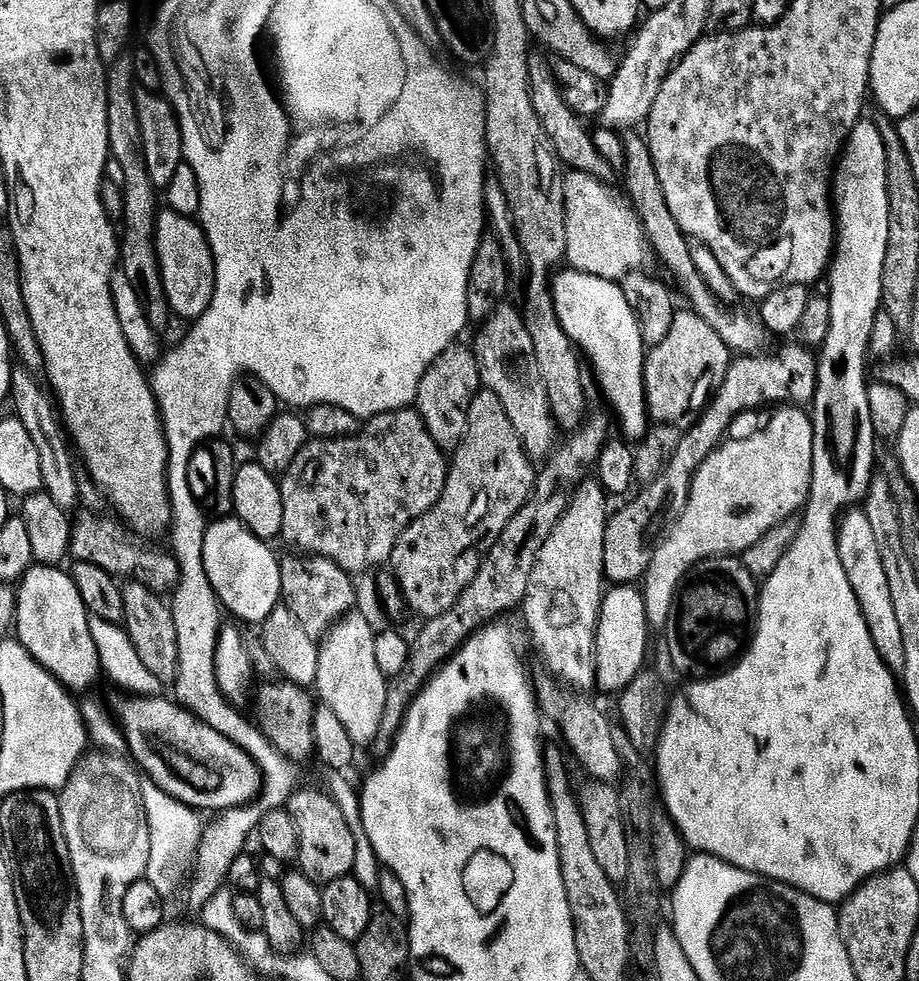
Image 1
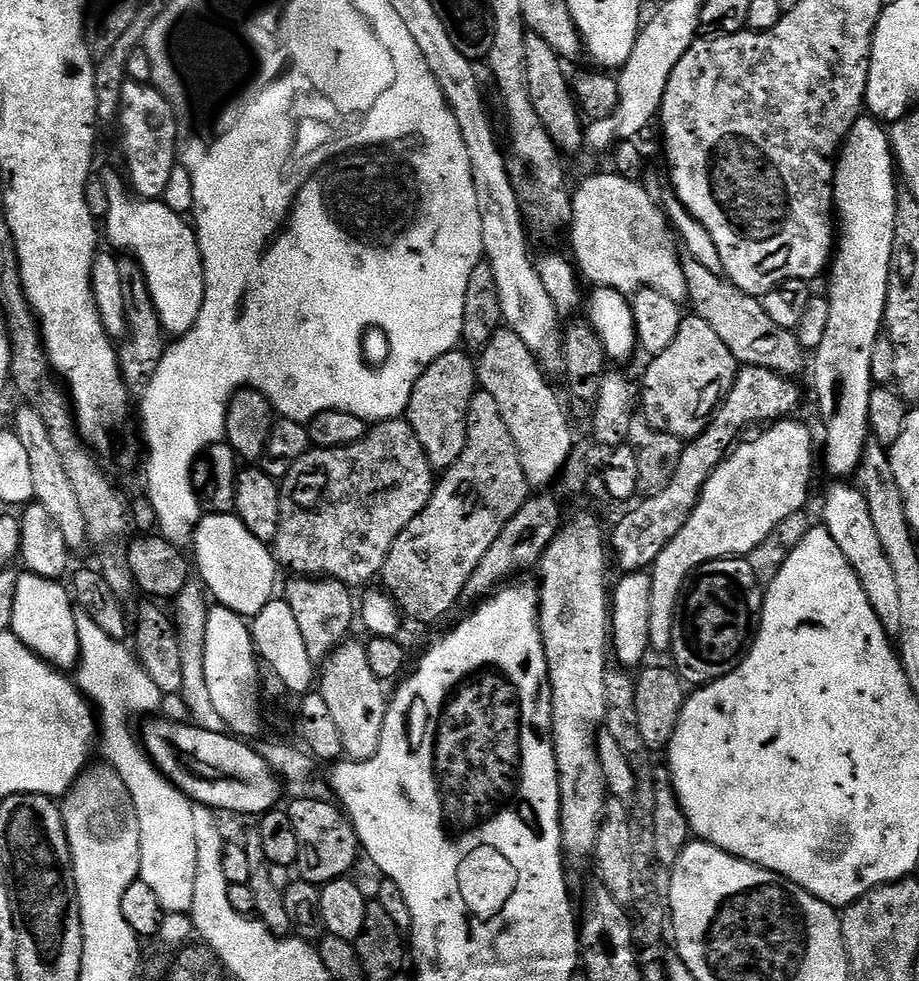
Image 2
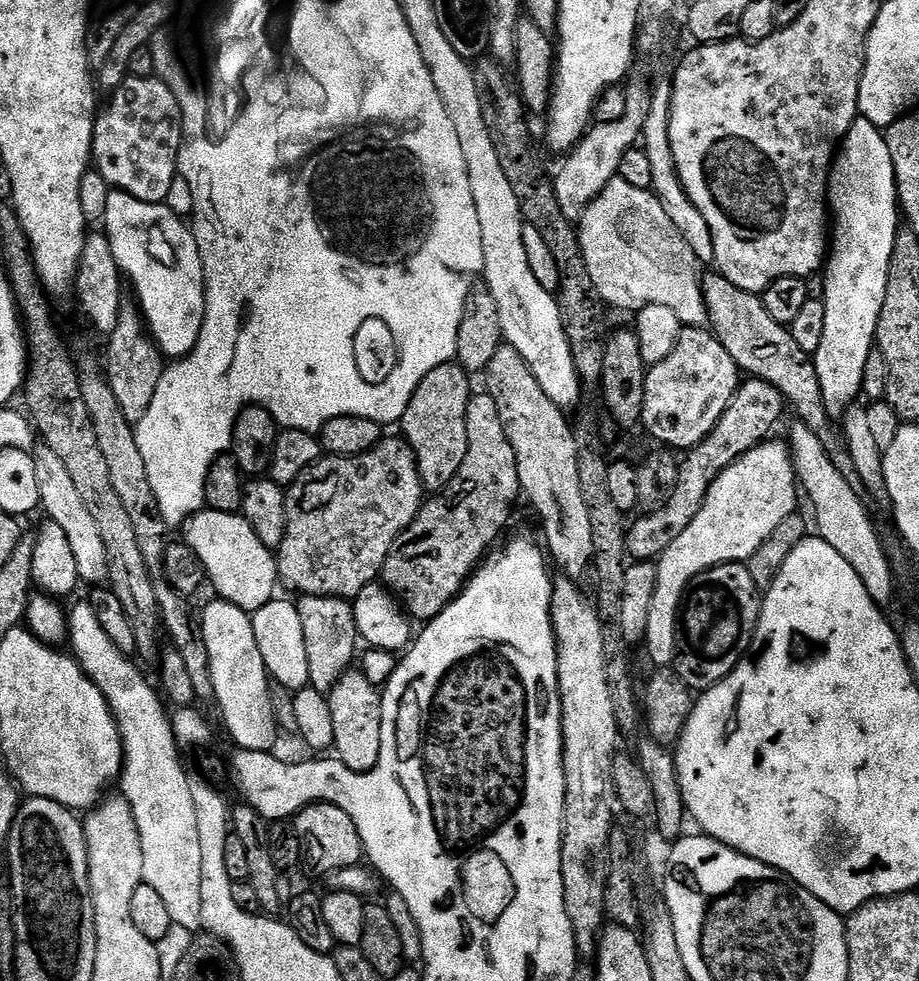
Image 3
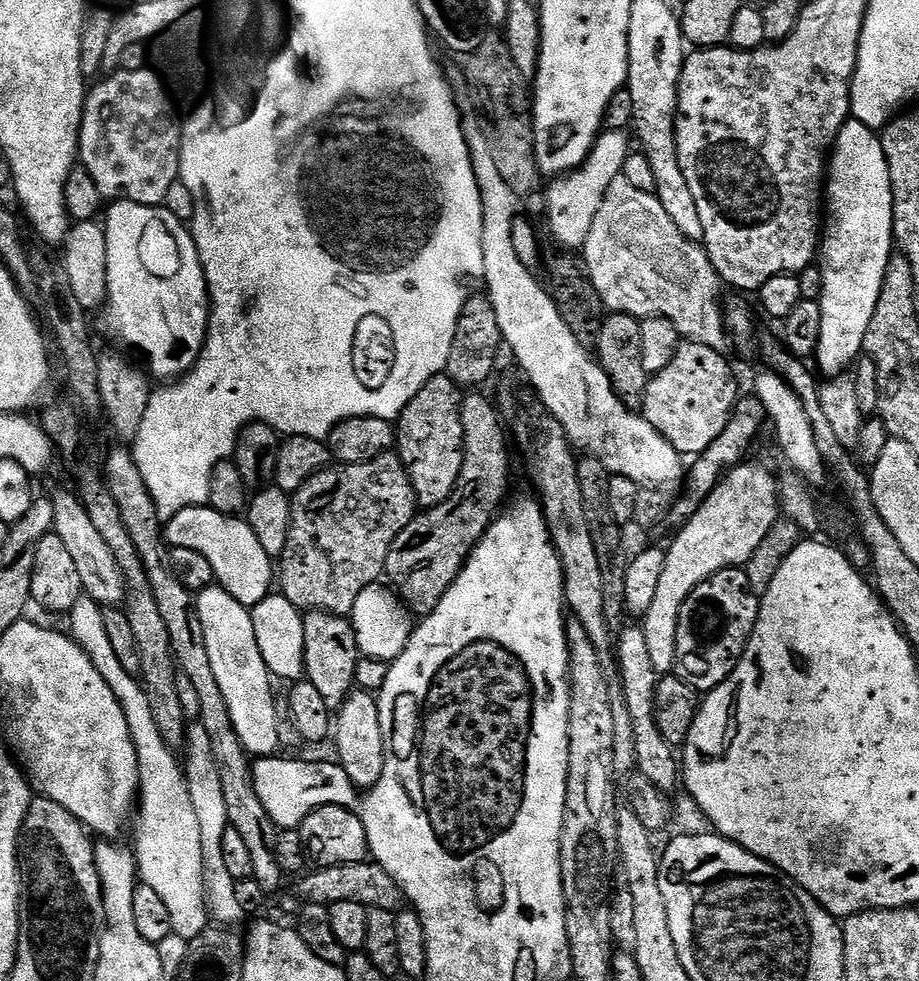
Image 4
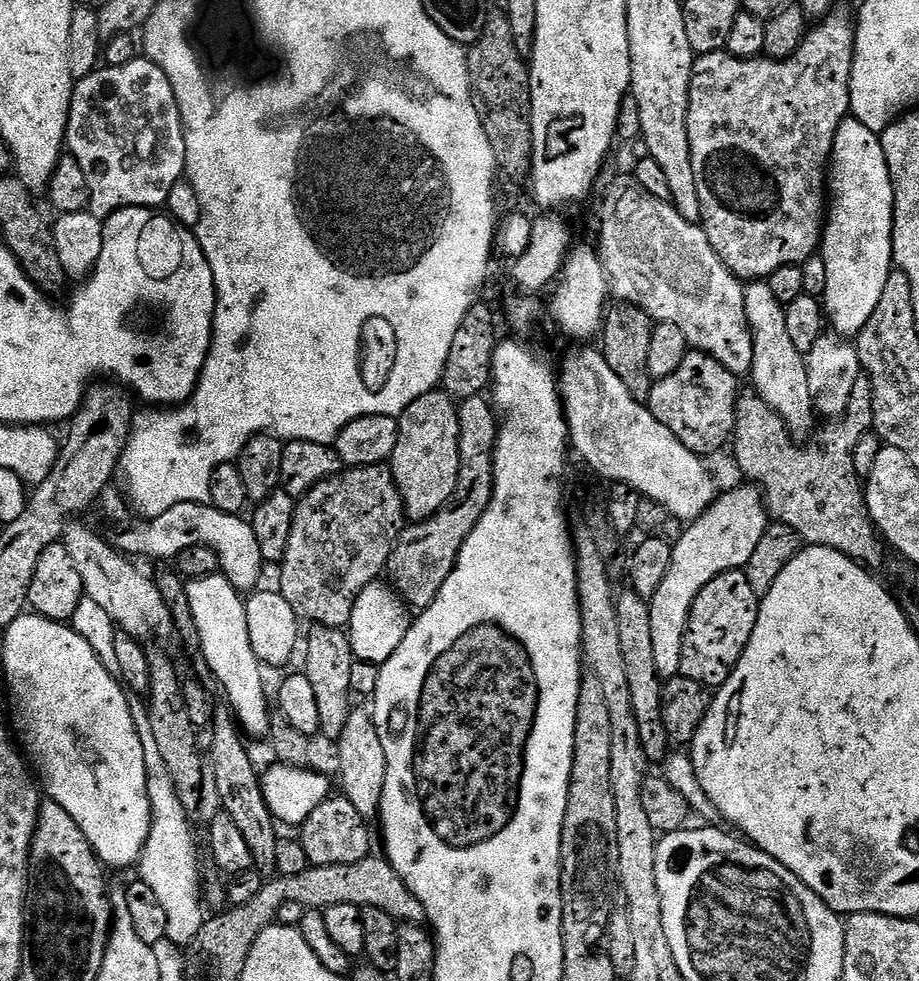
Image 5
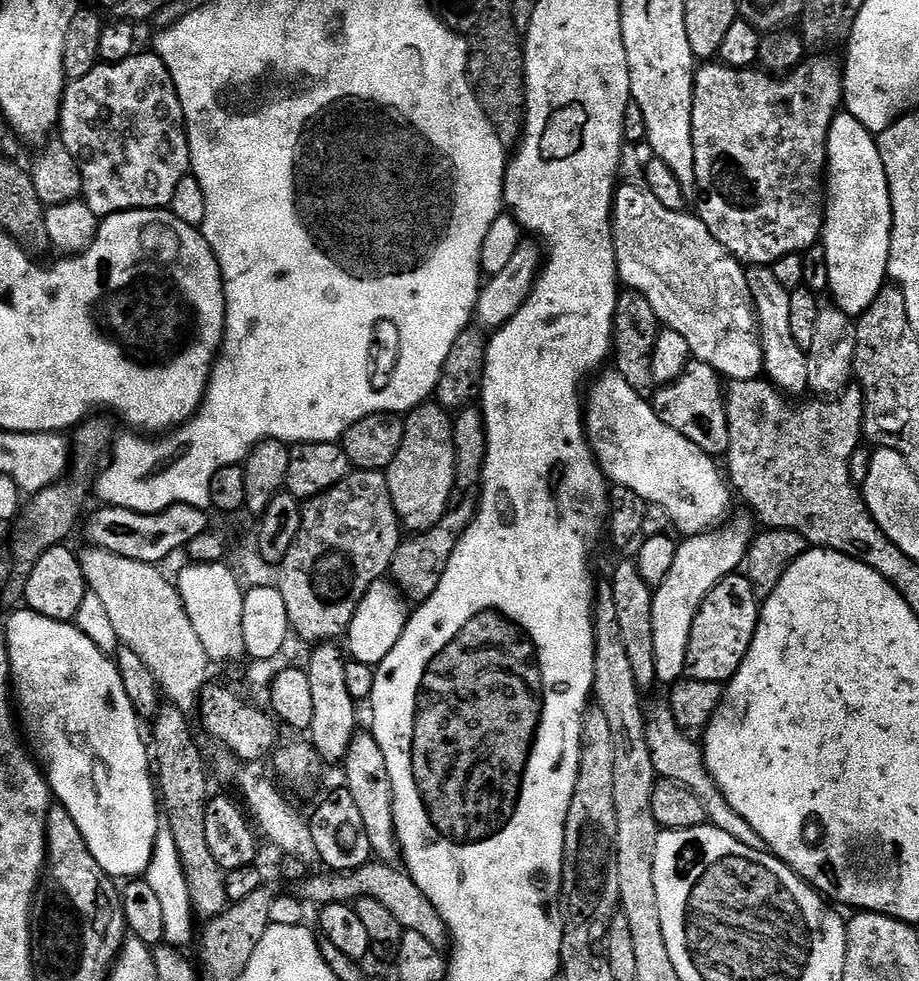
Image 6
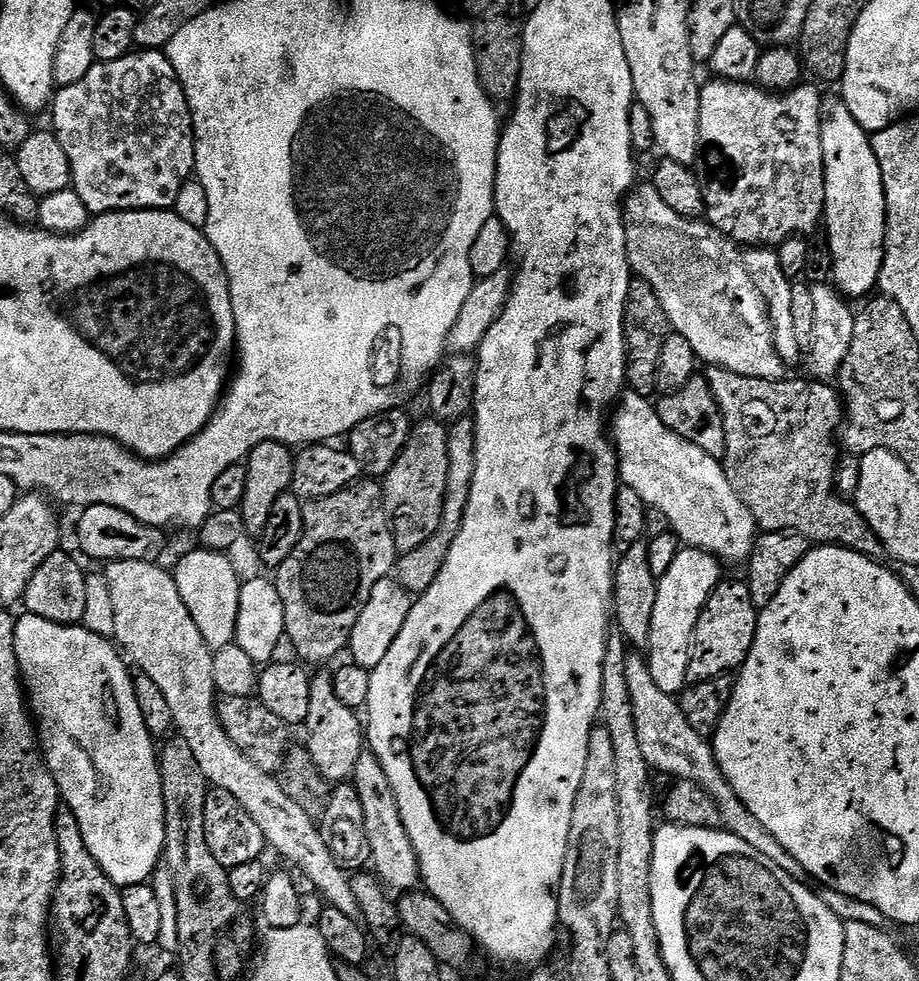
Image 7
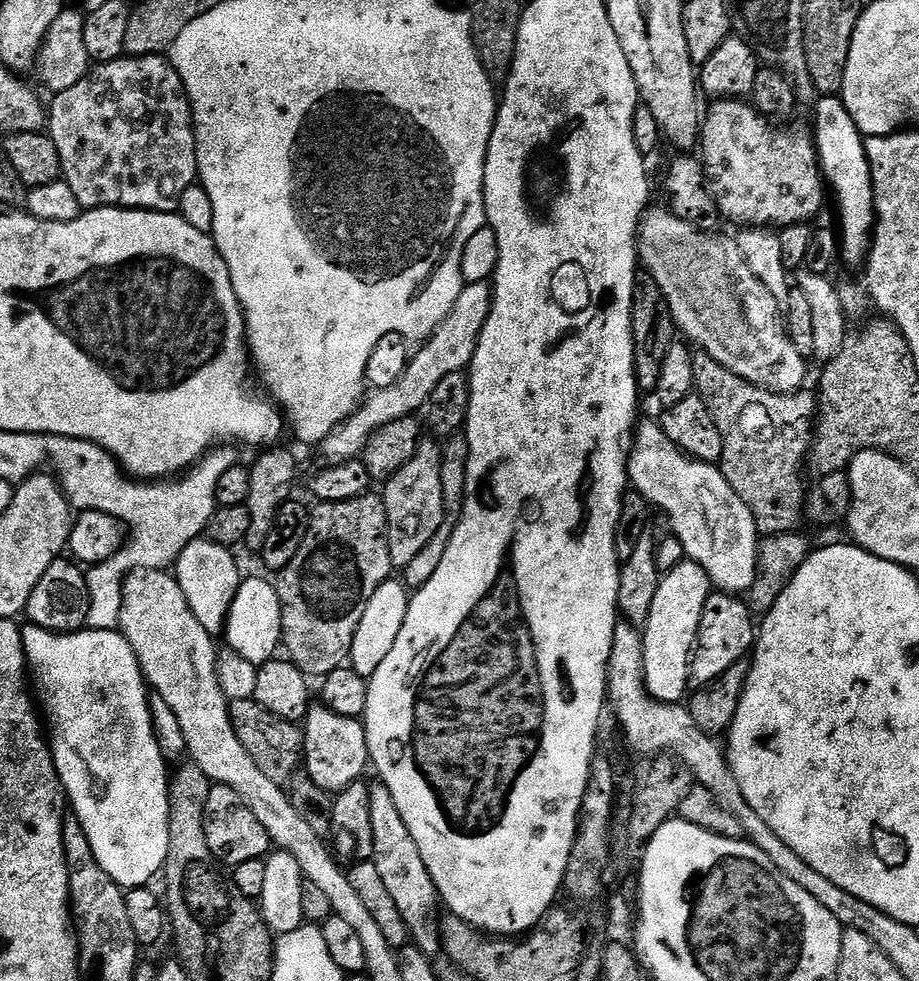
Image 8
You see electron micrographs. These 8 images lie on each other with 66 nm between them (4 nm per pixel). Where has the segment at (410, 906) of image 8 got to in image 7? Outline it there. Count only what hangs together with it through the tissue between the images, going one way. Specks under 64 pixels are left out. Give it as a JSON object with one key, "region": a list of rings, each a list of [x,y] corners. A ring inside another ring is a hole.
{"region":[[[365,750],[358,758],[358,766],[350,783],[358,790],[358,798],[362,801],[362,818],[366,822],[366,838],[370,842],[371,867],[375,875],[389,889],[397,888],[397,893],[400,894],[411,893],[421,883],[418,854],[414,850],[414,842],[410,842],[410,834],[406,834],[390,778],[386,778],[382,762],[378,762],[371,750]]]}

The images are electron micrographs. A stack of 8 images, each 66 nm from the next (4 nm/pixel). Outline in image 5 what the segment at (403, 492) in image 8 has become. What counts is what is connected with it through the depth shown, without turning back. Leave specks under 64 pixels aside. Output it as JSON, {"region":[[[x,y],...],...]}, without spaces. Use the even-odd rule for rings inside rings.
{"region":[[[433,390],[422,394],[400,417],[398,446],[390,467],[398,490],[402,494],[404,515],[409,521],[419,522],[430,519],[454,494],[458,486],[460,469],[460,431],[458,430],[457,401],[443,390]]]}

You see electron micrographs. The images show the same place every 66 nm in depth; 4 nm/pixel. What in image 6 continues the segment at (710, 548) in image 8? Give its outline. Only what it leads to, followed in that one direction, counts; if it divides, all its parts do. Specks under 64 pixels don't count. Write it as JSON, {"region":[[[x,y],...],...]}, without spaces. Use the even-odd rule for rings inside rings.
{"region":[[[608,371],[591,381],[584,414],[588,444],[605,476],[613,485],[634,490],[653,509],[661,508],[685,537],[723,525],[734,496],[721,469],[716,469],[717,461],[694,446],[690,438],[682,438],[678,430],[666,426],[651,403],[638,395],[619,372]]]}

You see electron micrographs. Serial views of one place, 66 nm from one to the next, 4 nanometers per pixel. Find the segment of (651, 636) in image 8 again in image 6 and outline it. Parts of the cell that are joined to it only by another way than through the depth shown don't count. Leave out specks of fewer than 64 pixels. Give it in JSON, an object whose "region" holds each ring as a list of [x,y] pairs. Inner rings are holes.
{"region":[[[747,515],[744,516],[738,517],[733,524],[728,522],[713,531],[687,537],[683,541],[685,544],[681,543],[676,549],[674,567],[670,574],[666,574],[666,582],[654,589],[654,662],[656,679],[661,685],[671,686],[685,675],[690,626],[694,626],[696,612],[702,606],[706,594],[710,594],[710,590],[714,590],[722,578],[733,575],[739,569],[736,568],[739,564],[741,567],[745,563],[754,529],[753,521]]]}

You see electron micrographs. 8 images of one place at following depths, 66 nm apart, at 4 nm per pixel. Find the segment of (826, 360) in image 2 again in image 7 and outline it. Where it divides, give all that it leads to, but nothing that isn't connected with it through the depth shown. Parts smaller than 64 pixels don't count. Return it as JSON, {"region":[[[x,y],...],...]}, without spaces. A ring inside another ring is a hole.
{"region":[[[825,95],[820,102],[820,121],[822,122],[822,158],[826,178],[826,198],[824,199],[823,231],[828,231],[828,252],[832,255],[832,276],[835,287],[845,297],[867,297],[871,288],[880,282],[880,271],[884,261],[884,235],[886,234],[886,194],[882,186],[882,170],[878,158],[874,158],[872,137],[850,114],[843,95]]]}

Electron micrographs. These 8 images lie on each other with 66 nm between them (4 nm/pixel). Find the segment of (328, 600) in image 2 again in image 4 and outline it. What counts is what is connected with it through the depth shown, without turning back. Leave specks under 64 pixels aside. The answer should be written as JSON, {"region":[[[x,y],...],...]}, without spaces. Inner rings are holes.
{"region":[[[309,611],[304,616],[304,676],[326,698],[326,706],[330,710],[339,709],[348,693],[353,691],[356,683],[356,661],[361,659],[360,647],[352,629],[351,619],[335,616],[333,612]]]}

